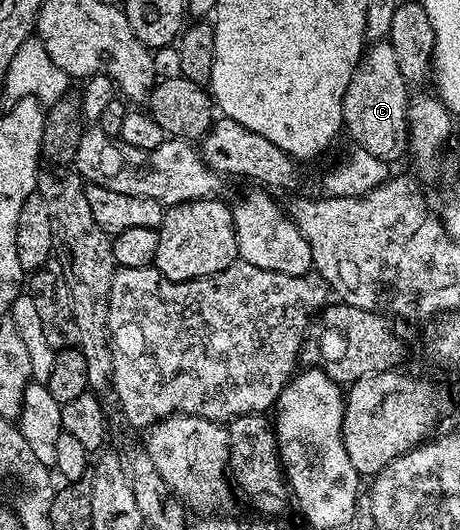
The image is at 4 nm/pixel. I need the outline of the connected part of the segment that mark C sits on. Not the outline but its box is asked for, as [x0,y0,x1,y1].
[343,39,409,163]

